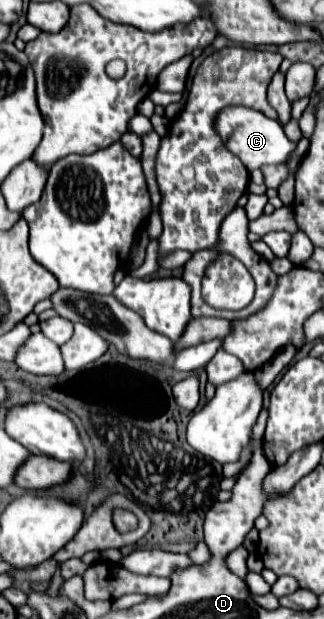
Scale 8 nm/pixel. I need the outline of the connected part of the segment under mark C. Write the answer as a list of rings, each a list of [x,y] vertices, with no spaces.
[[[231,105],[231,107],[225,107],[223,111],[219,111],[219,115],[215,117],[215,131],[221,137],[221,141],[225,143],[225,147],[233,155],[237,155],[249,171],[259,169],[263,165],[285,163],[289,159],[289,153],[295,149],[295,143],[291,143],[287,139],[279,121],[269,119],[263,113],[249,109],[249,107]]]

